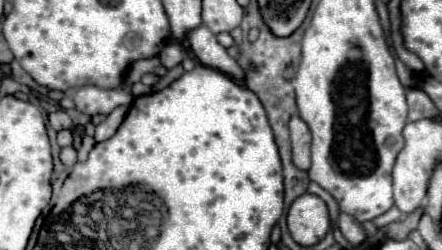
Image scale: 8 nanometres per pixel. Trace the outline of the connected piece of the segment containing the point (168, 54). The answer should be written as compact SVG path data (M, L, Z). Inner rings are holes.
M170 43L170 45L166 45L160 51L160 59L162 59L162 63L164 63L166 69L172 69L172 67L176 67L182 61L182 49L174 47L174 43Z

